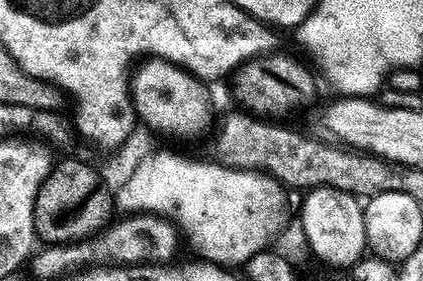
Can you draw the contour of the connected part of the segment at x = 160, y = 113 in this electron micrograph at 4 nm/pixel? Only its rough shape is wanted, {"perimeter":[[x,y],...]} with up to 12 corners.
{"perimeter":[[170,60],[132,69],[140,123],[161,132],[209,124],[208,87]]}

